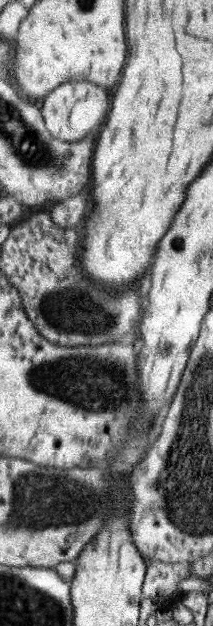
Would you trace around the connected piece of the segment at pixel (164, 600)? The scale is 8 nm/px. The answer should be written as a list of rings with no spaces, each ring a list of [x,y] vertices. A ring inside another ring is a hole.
[[[147,561],[143,598],[151,598],[159,609],[175,608],[186,594],[178,587],[179,581],[194,576],[190,565],[189,562]]]

